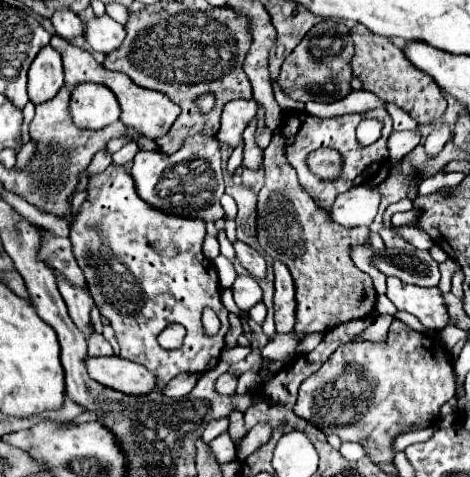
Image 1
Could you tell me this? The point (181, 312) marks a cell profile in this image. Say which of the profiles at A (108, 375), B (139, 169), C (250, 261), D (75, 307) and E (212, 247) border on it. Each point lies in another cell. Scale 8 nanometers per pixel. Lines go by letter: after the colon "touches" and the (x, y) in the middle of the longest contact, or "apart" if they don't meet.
A: touches (145, 367)
B: touches (158, 207)
C: apart
D: touches (92, 298)
E: touches (202, 250)

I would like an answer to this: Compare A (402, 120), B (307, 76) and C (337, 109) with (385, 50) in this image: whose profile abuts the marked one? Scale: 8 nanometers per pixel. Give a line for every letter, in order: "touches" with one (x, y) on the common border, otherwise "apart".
A: touches (403, 111)
B: touches (353, 54)
C: touches (375, 94)

